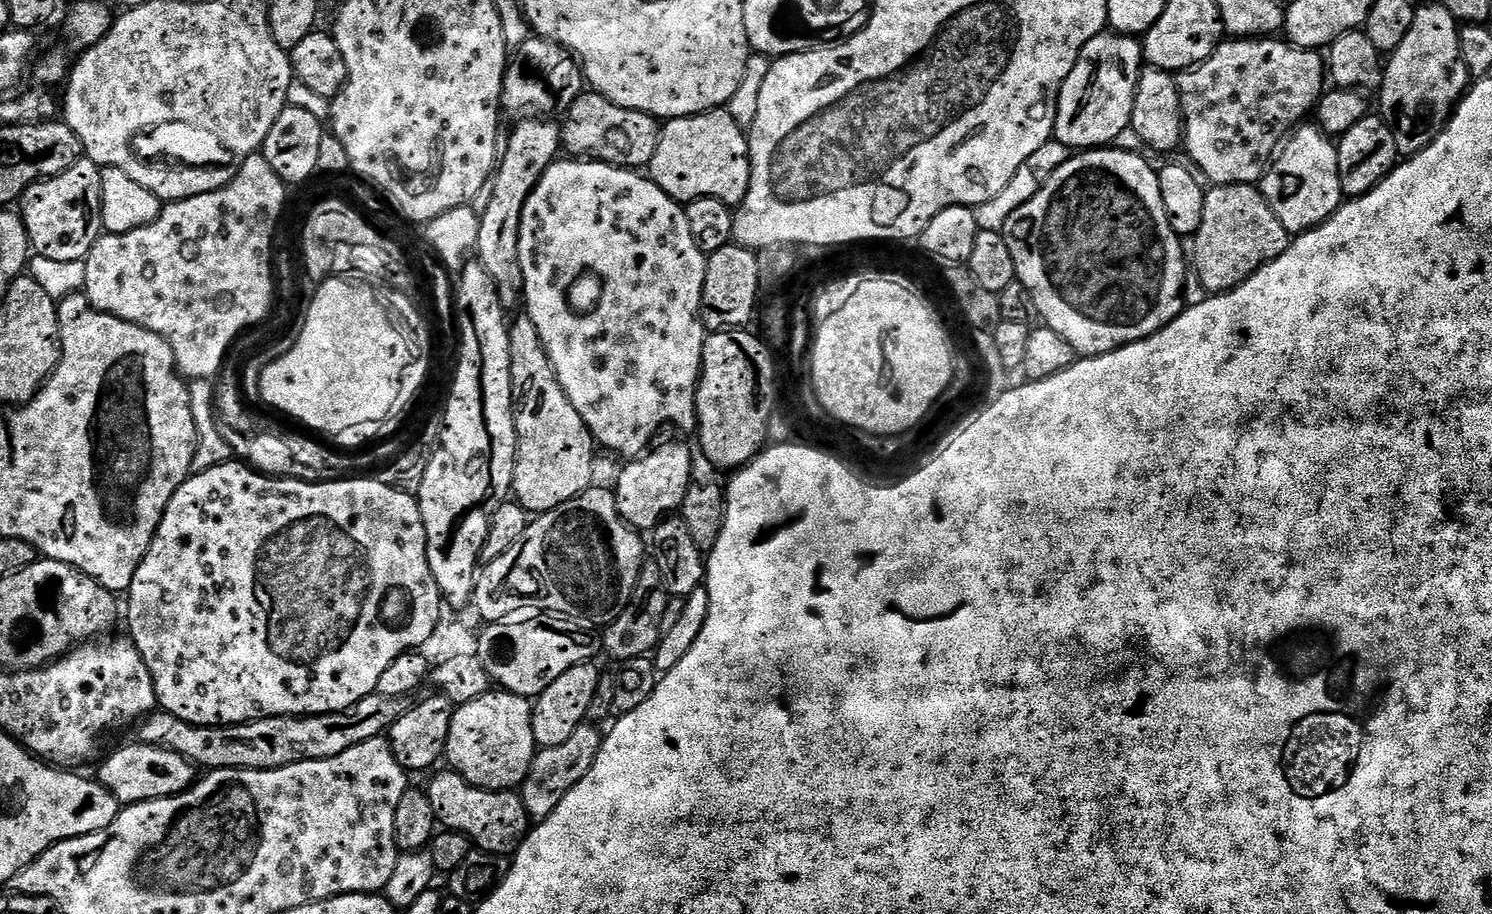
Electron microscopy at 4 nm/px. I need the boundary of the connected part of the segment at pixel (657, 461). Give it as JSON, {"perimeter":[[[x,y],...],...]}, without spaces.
{"perimeter":[[[659,444],[639,458],[625,463],[628,465],[621,470],[614,485],[620,516],[637,530],[651,530],[669,514],[675,513],[694,480],[691,450],[684,444]]]}

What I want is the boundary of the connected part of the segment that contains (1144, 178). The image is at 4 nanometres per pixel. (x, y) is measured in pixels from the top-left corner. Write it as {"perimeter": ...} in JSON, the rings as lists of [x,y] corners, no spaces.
{"perimeter":[[[1118,146],[1097,147],[1091,150],[1072,154],[1069,160],[1064,160],[1046,179],[1039,185],[1037,192],[1024,205],[1020,206],[1005,222],[1002,235],[1006,246],[1010,246],[1010,258],[1014,258],[1016,279],[1026,290],[1030,290],[1030,298],[1034,298],[1037,317],[1054,334],[1062,334],[1070,346],[1074,346],[1077,357],[1091,358],[1105,356],[1127,344],[1136,344],[1148,336],[1162,331],[1170,321],[1175,320],[1186,305],[1184,303],[1184,248],[1181,237],[1170,226],[1166,219],[1166,205],[1162,203],[1162,186],[1160,185],[1159,171],[1151,168],[1136,152],[1123,152]]]}

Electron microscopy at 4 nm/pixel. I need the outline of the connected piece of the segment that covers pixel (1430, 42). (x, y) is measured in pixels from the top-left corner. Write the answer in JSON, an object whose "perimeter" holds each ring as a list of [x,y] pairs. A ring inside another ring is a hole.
{"perimeter":[[[1436,2],[1429,8],[1417,7],[1416,21],[1414,26],[1410,26],[1410,34],[1406,34],[1406,38],[1402,38],[1402,46],[1398,46],[1396,51],[1387,57],[1386,67],[1383,69],[1383,84],[1378,89],[1380,104],[1388,111],[1386,119],[1396,136],[1401,157],[1416,156],[1423,148],[1436,141],[1438,134],[1452,119],[1456,105],[1463,100],[1469,87],[1470,77],[1460,57],[1458,22],[1443,3]]]}

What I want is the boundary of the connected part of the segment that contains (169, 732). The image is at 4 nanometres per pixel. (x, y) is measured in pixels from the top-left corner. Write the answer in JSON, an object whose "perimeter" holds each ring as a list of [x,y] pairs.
{"perimeter":[[[375,694],[346,706],[346,710],[327,712],[317,716],[268,716],[264,720],[251,720],[248,724],[218,726],[194,726],[174,718],[174,714],[157,710],[139,721],[139,743],[153,744],[166,750],[174,750],[204,770],[214,768],[281,768],[307,760],[325,760],[342,754],[355,744],[366,742],[375,736],[384,736],[392,723],[410,707],[404,698],[386,698]]]}

